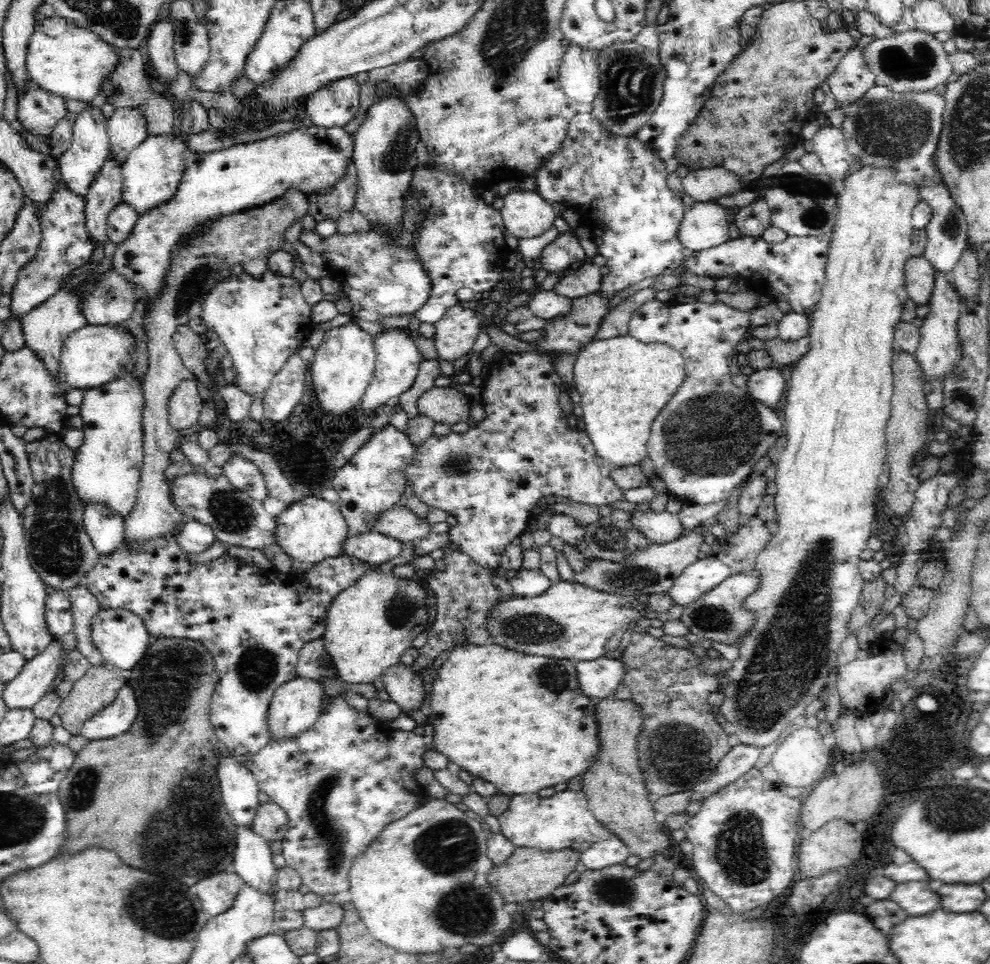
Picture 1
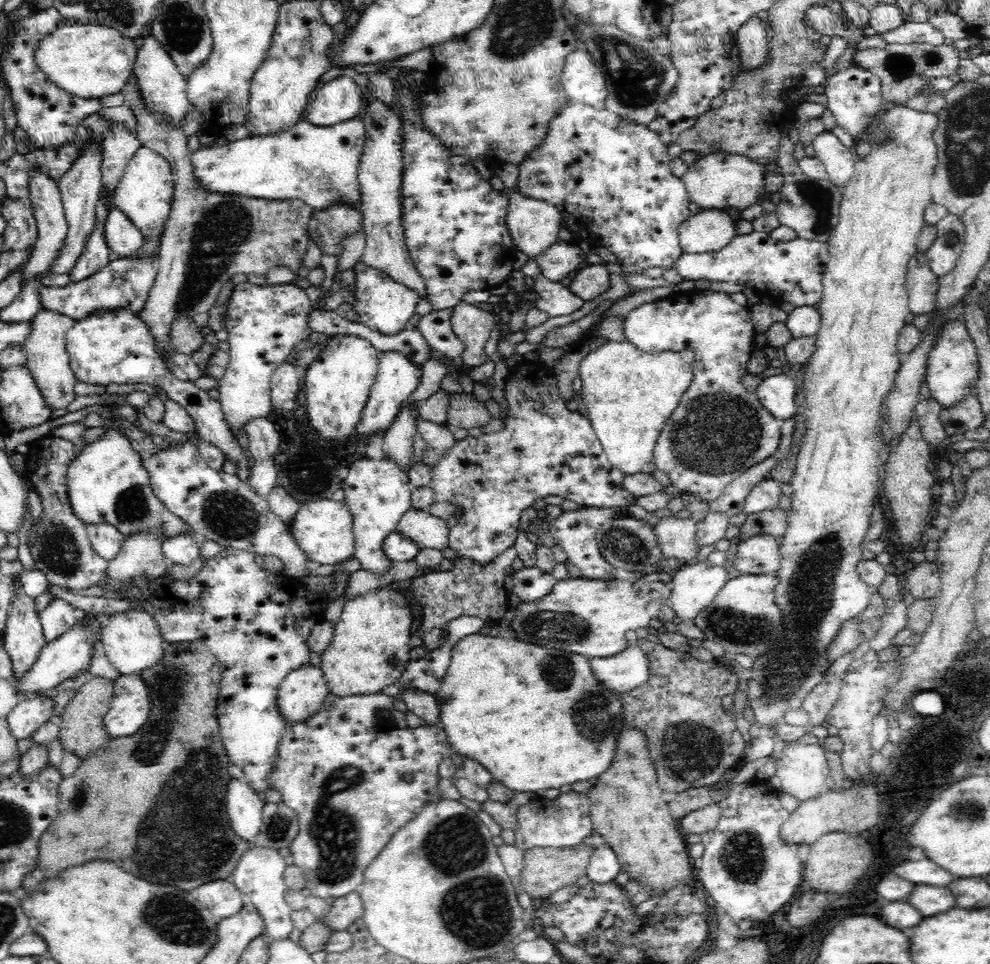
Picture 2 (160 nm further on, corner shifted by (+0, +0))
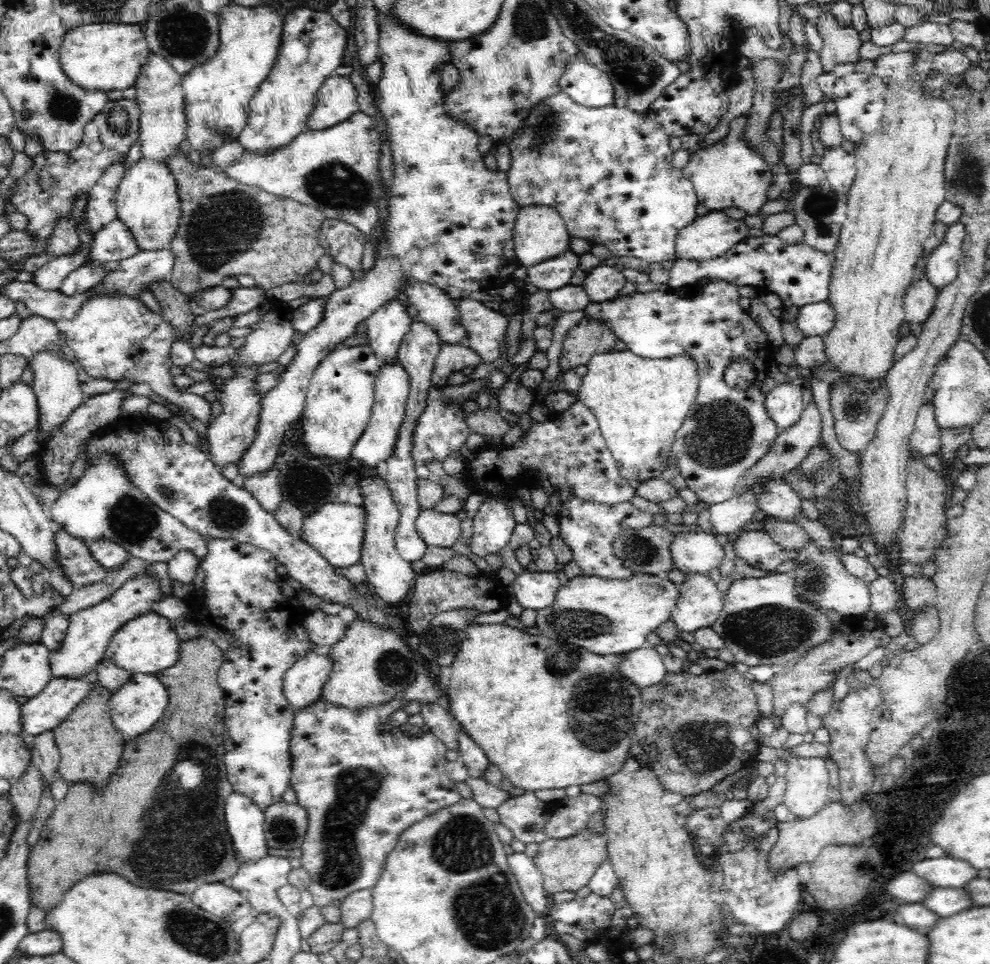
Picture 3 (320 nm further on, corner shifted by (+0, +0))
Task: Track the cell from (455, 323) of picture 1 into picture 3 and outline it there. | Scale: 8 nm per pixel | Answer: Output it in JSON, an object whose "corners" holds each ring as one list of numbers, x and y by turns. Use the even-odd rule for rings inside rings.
{"corners":[[470,297,459,300,457,307,460,309,460,322,468,332,468,347,476,351,484,363,500,358,508,317]]}

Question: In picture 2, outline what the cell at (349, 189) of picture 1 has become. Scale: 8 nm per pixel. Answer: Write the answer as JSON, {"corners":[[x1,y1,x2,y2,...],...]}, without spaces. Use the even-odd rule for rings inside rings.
{"corners":[[336,204,324,210,312,210,308,232,323,254,342,254,342,238,363,230,363,215,354,207]]}

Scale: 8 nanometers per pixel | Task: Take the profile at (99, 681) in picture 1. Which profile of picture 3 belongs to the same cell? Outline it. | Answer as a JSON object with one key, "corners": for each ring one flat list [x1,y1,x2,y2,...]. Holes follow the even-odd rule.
{"corners":[[96,684,90,694,72,709,68,718,51,730,60,753,57,773,69,786,86,782,94,788,102,788,108,784,110,774,120,766,126,740,113,725,109,707,111,696,112,692]]}

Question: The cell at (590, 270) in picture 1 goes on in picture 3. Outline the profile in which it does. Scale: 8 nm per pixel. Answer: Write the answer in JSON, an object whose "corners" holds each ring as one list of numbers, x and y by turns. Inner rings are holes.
{"corners":[[600,264,592,266,583,281,582,289,588,293,592,302,604,302,615,299,625,284,626,276,621,267]]}

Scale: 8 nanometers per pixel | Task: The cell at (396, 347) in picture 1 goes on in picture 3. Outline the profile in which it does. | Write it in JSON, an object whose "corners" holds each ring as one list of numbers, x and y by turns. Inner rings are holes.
{"corners":[[386,364,380,367,375,380,375,396,372,414,366,430,361,434,352,449,352,458,366,468,376,468,380,462,388,460,396,448,398,432,404,424,406,400,408,400,410,377,402,365]]}

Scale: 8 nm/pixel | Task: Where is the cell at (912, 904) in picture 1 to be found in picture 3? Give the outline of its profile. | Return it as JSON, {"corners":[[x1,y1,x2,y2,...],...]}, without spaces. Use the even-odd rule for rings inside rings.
{"corners":[[936,887,932,889,932,894,924,900,924,906,928,906,938,916,946,918,946,916,952,916,956,912,974,906,974,904,964,888]]}

